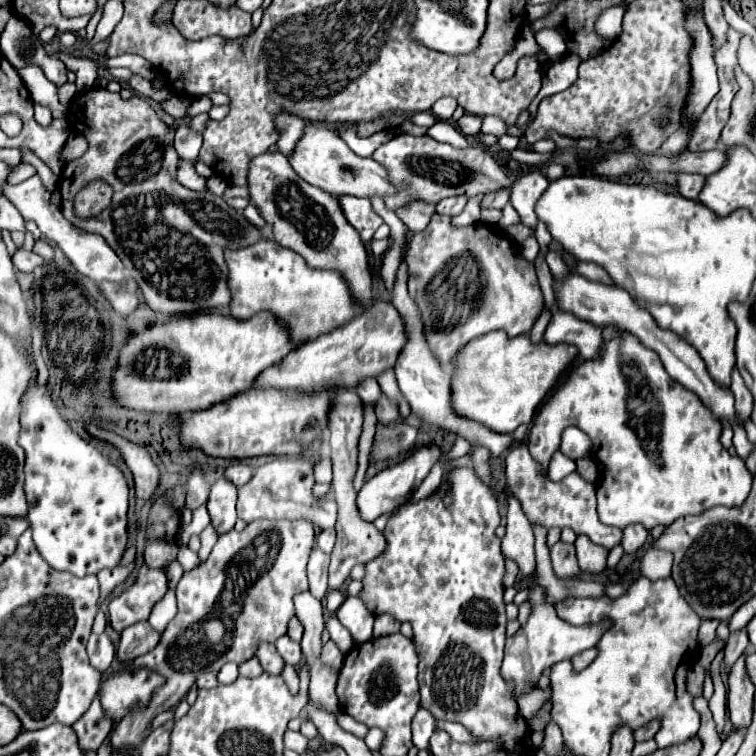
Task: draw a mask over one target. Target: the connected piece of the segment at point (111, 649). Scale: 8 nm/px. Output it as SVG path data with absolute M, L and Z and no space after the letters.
M105 632L99 634L99 636L93 634L89 638L89 644L87 644L87 654L91 658L91 664L97 666L97 670L105 672L115 658L115 646Z

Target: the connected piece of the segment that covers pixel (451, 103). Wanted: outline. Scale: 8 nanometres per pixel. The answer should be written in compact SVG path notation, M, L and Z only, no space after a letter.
M447 96L447 98L441 98L441 100L437 100L437 102L433 104L431 114L433 114L435 118L439 118L439 120L445 122L445 120L451 120L451 118L453 118L455 110L457 110L457 102L455 102L455 98Z

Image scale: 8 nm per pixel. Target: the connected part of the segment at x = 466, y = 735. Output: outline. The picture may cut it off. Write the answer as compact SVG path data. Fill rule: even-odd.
M437 722L437 726L441 730L445 730L453 740L461 742L461 744L479 744L479 740L475 736L471 736L471 732L467 732L461 724L457 722Z

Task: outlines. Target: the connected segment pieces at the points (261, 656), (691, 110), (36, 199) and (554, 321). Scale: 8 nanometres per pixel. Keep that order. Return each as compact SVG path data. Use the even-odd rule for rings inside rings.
M259 642L255 658L261 662L261 666L263 666L265 672L275 674L275 676L281 674L281 668L285 666L285 662L281 660L281 656L275 650L275 644L271 644L271 642Z
M689 14L687 26L689 26L689 32L695 40L693 52L691 52L693 88L689 90L689 100L687 100L687 116L693 124L695 118L703 112L703 108L717 94L719 84L717 84L717 68L713 62L715 48L711 44L711 32L705 28L701 14Z
M35 174L29 180L13 186L13 184L5 184L3 186L3 194L17 206L17 210L21 212L21 216L25 218L25 222L35 222L37 228L41 230L41 234L55 242L65 256L73 262L73 266L85 274L87 278L91 278L93 282L113 282L113 284L125 284L127 276L125 276L125 268L121 264L121 260L117 258L117 254L109 248L109 244L105 244L105 240L99 234L91 234L85 232L81 228L77 228L75 224L71 224L69 220L65 220L65 216L61 214L59 206L51 204L51 192L43 186L41 178Z
M563 310L553 312L543 340L547 344L559 344L559 342L573 344L579 348L583 360L599 358L603 354L603 344L605 344L599 326L579 320L577 316Z

